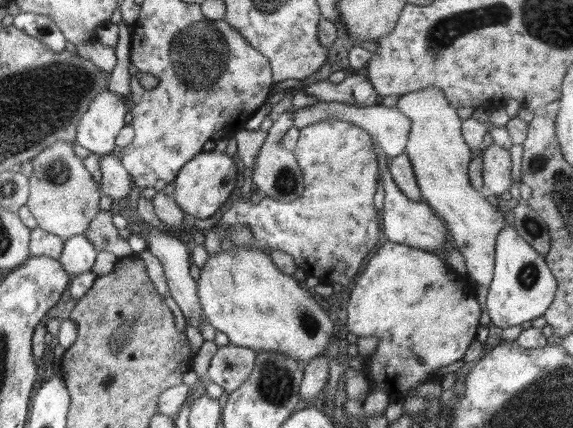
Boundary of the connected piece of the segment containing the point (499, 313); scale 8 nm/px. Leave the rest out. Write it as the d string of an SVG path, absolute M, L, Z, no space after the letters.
M506 224L496 238L495 268L486 300L491 322L496 327L506 328L542 317L556 292L557 281L547 266L544 256L526 243L514 226Z

